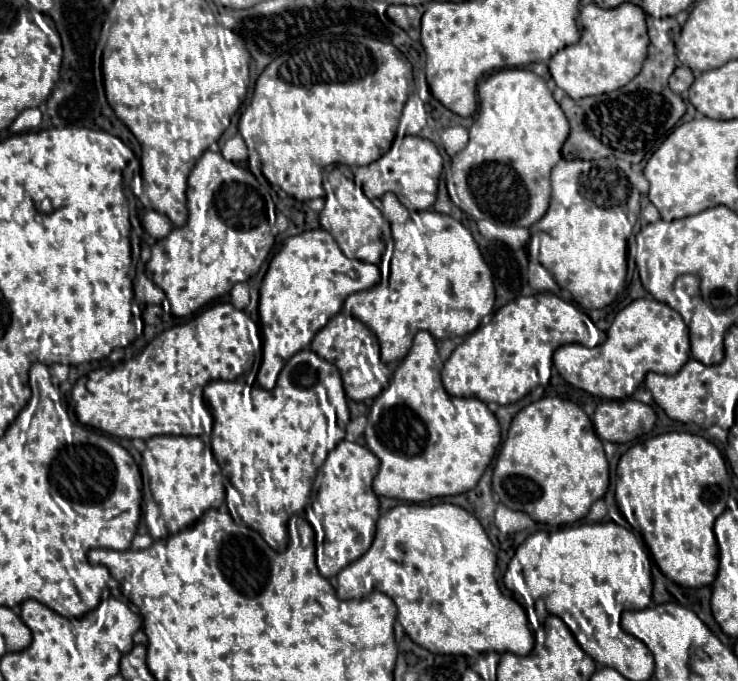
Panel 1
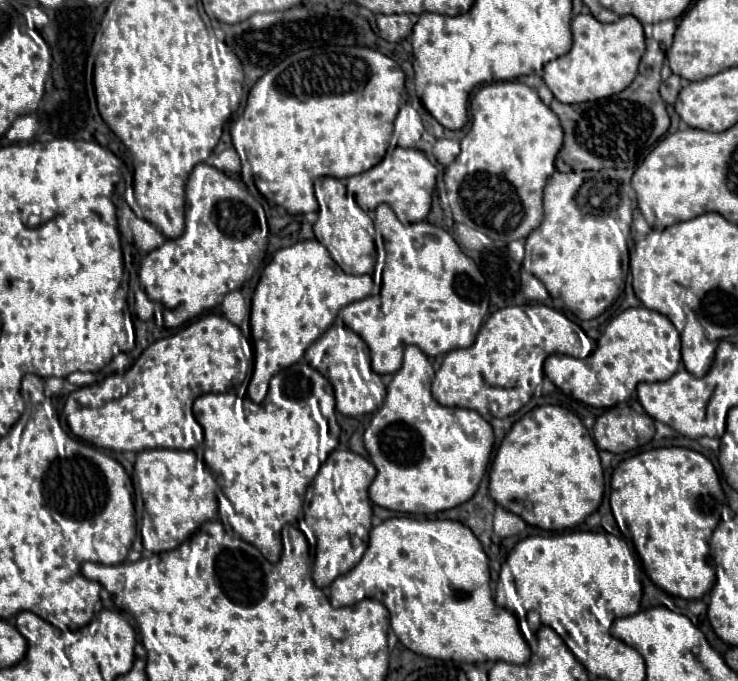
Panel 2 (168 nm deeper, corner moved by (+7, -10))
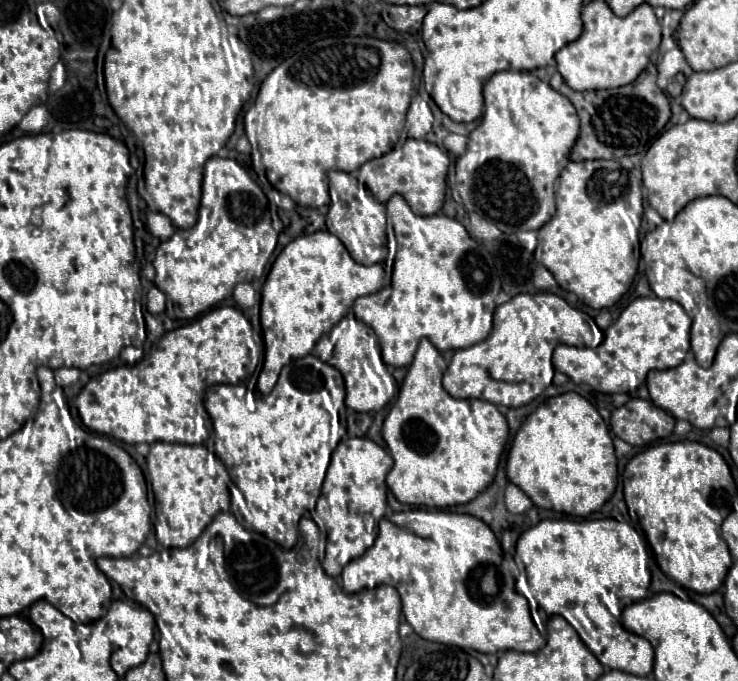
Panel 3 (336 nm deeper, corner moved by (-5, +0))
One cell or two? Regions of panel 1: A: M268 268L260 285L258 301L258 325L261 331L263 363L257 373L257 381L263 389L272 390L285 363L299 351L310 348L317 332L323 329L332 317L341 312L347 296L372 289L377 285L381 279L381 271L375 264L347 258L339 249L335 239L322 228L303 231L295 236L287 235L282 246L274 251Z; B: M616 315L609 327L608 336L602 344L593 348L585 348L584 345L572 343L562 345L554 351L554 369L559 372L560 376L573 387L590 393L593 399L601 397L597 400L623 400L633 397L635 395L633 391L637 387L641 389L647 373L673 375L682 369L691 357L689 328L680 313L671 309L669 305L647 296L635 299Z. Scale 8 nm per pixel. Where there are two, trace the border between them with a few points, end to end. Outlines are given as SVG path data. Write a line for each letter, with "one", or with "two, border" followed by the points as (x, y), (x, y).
A: one
B: one

